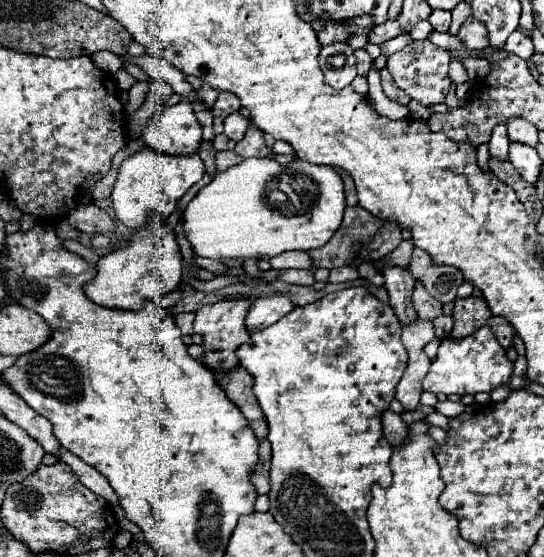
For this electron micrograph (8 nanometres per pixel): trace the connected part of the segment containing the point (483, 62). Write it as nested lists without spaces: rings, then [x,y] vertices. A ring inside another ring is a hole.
[[[468,57],[468,59],[464,59],[462,63],[464,63],[466,71],[468,71],[470,81],[484,79],[484,77],[490,73],[490,69],[492,69],[492,61],[488,61],[488,59],[474,59],[474,57]]]

